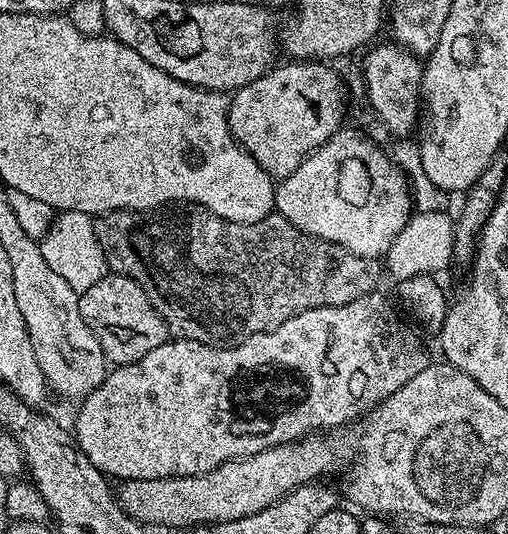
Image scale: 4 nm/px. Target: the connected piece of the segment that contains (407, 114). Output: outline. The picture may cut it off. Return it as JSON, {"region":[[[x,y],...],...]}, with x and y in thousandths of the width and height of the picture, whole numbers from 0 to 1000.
{"region":[[[781,79],[730,88],[713,120],[720,148],[720,180],[736,210],[776,247],[817,245],[827,223],[827,174],[831,170],[833,114]]]}

